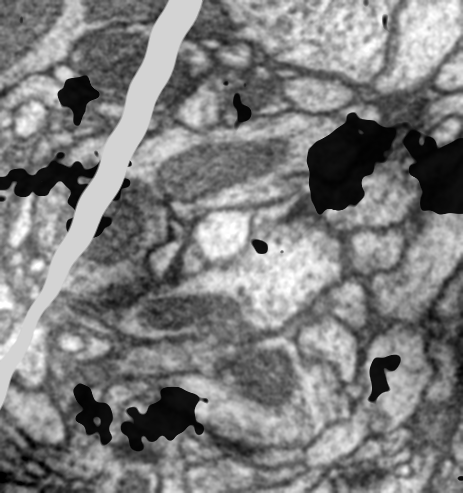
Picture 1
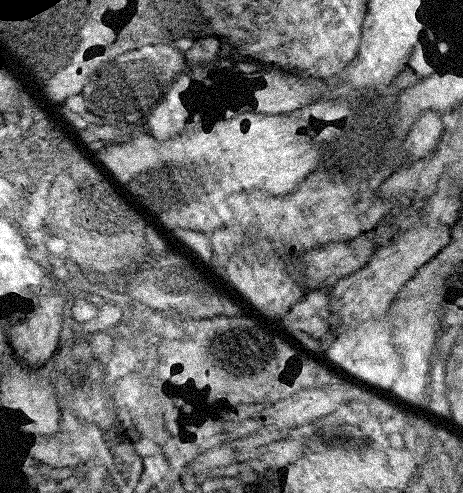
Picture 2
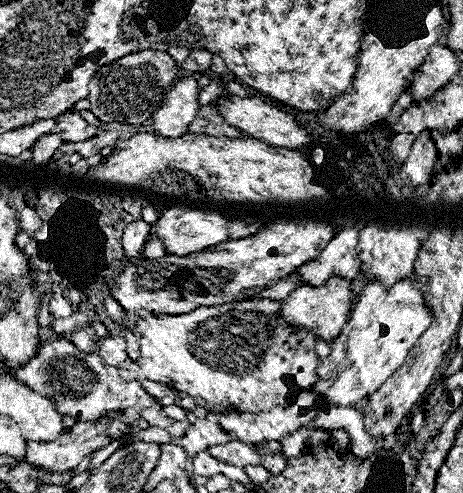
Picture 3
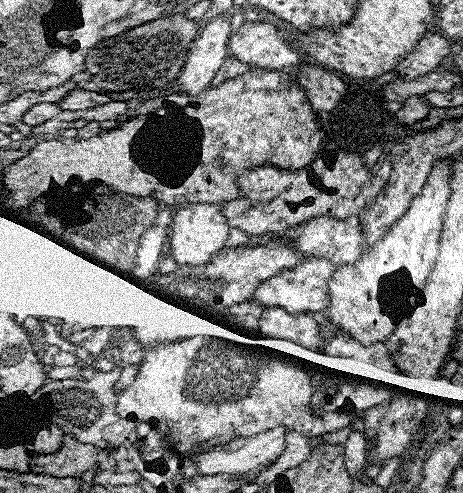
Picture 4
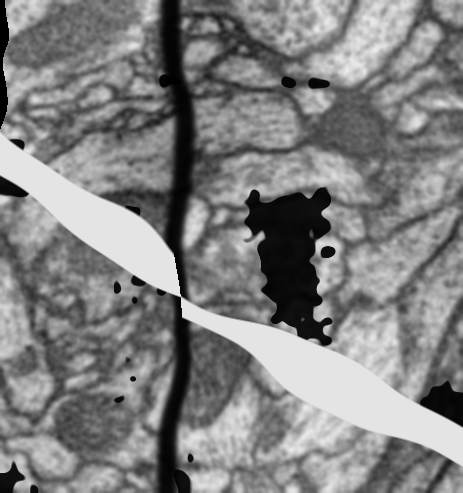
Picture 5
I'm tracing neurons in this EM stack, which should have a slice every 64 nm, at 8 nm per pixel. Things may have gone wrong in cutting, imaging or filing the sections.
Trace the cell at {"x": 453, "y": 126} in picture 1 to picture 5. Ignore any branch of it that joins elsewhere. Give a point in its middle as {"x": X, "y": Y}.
{"x": 411, "y": 120}

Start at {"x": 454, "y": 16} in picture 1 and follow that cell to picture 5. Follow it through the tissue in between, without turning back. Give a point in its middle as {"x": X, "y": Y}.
{"x": 386, "y": 9}

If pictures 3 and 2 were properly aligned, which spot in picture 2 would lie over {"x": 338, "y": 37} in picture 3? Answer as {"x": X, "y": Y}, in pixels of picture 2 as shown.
{"x": 345, "y": 11}

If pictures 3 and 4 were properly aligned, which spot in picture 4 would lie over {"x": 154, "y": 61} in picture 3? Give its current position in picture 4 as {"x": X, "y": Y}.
{"x": 175, "y": 25}

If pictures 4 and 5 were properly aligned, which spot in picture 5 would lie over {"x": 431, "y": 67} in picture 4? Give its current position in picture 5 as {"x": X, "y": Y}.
{"x": 427, "y": 56}

